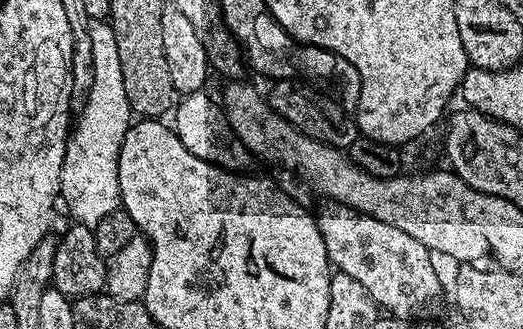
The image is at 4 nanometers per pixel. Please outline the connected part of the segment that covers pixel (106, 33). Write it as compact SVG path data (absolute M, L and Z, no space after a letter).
M91 17L87 23L88 38L92 43L92 85L81 102L82 110L77 110L72 121L70 137L66 141L64 167L60 171L61 204L66 204L68 212L74 216L73 220L79 225L91 227L100 223L104 215L113 209L119 208L122 196L120 195L120 175L118 174L118 160L120 147L124 143L124 135L132 124L132 114L128 95L124 95L124 75L120 72L120 50L116 48L116 35L112 31L109 20L100 17Z

